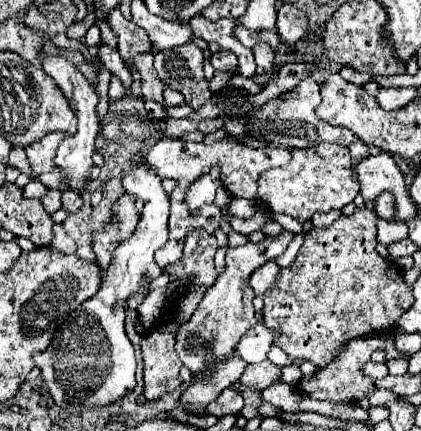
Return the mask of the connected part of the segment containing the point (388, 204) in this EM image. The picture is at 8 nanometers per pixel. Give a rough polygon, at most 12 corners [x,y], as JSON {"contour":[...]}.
{"contour":[[381,194],[375,200],[375,212],[393,220],[395,206],[391,194]]}

